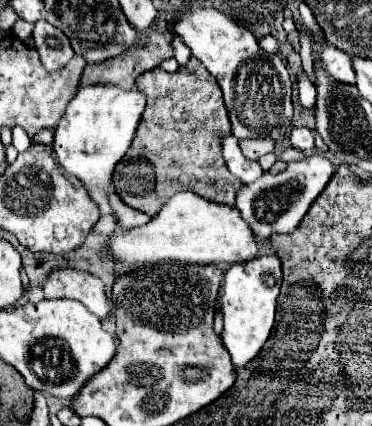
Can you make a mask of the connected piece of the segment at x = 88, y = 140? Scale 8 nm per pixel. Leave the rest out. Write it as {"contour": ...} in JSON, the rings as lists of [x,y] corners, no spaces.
{"contour":[[[79,85],[75,97],[67,105],[63,119],[55,127],[55,141],[53,141],[55,155],[63,165],[63,169],[79,177],[87,185],[103,187],[109,193],[109,201],[111,207],[115,209],[117,223],[127,229],[145,225],[151,217],[147,217],[147,213],[143,211],[127,207],[115,195],[111,175],[135,137],[135,129],[141,121],[143,109],[145,109],[145,95],[141,95],[139,89],[125,91],[115,85]]]}

